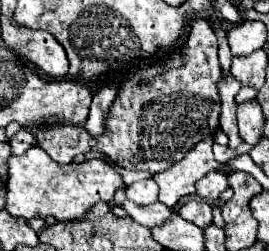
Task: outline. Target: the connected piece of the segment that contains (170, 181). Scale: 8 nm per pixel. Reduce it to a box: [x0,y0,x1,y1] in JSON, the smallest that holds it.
[153,135,219,207]

